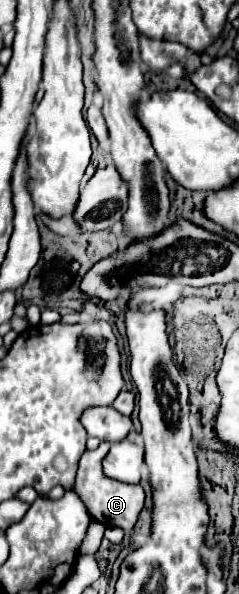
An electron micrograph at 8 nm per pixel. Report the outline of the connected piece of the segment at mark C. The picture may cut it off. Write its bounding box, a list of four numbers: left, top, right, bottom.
[74,443,144,531]

